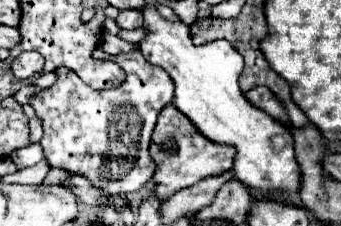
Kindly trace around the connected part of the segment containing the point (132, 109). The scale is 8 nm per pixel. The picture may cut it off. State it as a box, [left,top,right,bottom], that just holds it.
[29,49,173,195]

